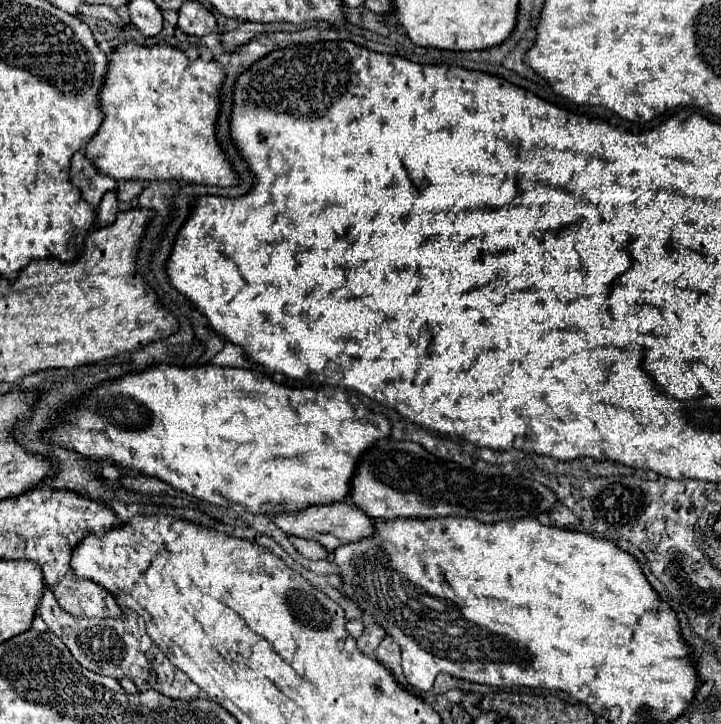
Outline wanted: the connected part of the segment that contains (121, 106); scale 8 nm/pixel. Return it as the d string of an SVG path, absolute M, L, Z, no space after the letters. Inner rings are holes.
M125 42L111 52L107 64L105 82L99 90L99 108L103 112L103 122L97 134L89 140L85 156L93 166L111 176L113 180L177 180L193 184L215 184L233 186L237 176L231 170L225 154L215 140L215 118L219 110L219 86L225 74L217 62L205 62L201 58L189 60L185 52L171 46L139 46L135 42Z

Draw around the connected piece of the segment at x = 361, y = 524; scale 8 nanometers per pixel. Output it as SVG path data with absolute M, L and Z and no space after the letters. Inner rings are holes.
M349 498L333 504L311 504L299 512L281 512L273 516L273 522L287 534L317 540L323 548L327 548L327 552L333 552L341 544L361 540L361 536L369 536L373 532L373 520L363 510L359 510Z

